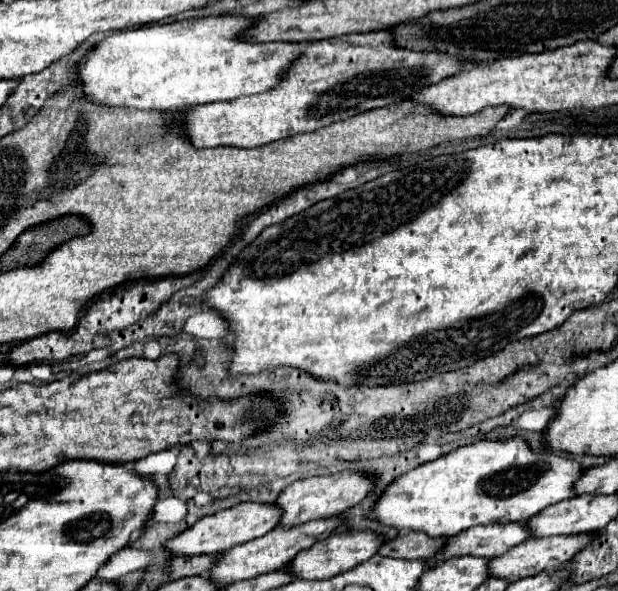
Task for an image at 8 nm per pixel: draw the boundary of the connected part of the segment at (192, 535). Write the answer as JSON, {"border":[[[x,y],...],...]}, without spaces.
{"border":[[[244,502],[236,504],[228,510],[214,512],[210,516],[200,518],[196,524],[186,528],[184,532],[176,534],[170,538],[164,548],[172,556],[202,556],[202,554],[218,554],[222,550],[228,550],[230,546],[238,546],[242,542],[248,542],[250,538],[260,538],[262,534],[268,534],[270,530],[276,528],[280,518],[280,510],[274,508],[272,504],[254,504],[254,502]]]}

